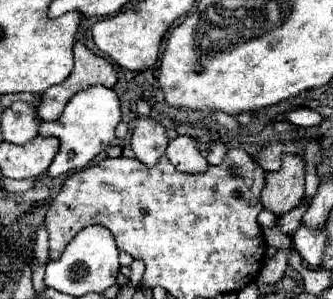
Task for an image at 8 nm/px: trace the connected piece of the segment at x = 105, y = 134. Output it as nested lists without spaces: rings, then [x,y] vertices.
[[[94,86],[84,92],[78,92],[66,104],[62,116],[56,122],[42,122],[42,126],[40,126],[42,136],[54,136],[60,140],[60,150],[58,150],[54,162],[50,164],[48,174],[60,176],[60,174],[68,174],[68,172],[86,168],[116,138],[114,130],[116,130],[118,122],[120,122],[120,102],[112,88]]]

